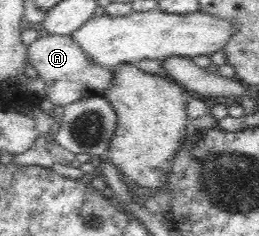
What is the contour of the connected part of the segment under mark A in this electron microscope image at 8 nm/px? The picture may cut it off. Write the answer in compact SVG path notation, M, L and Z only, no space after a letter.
M39 36L28 47L28 60L29 65L36 69L37 77L45 82L45 89L48 92L49 99L48 105L53 111L57 111L61 107L85 97L103 96L106 89L112 84L112 70L101 67L96 61L89 58L70 36Z

